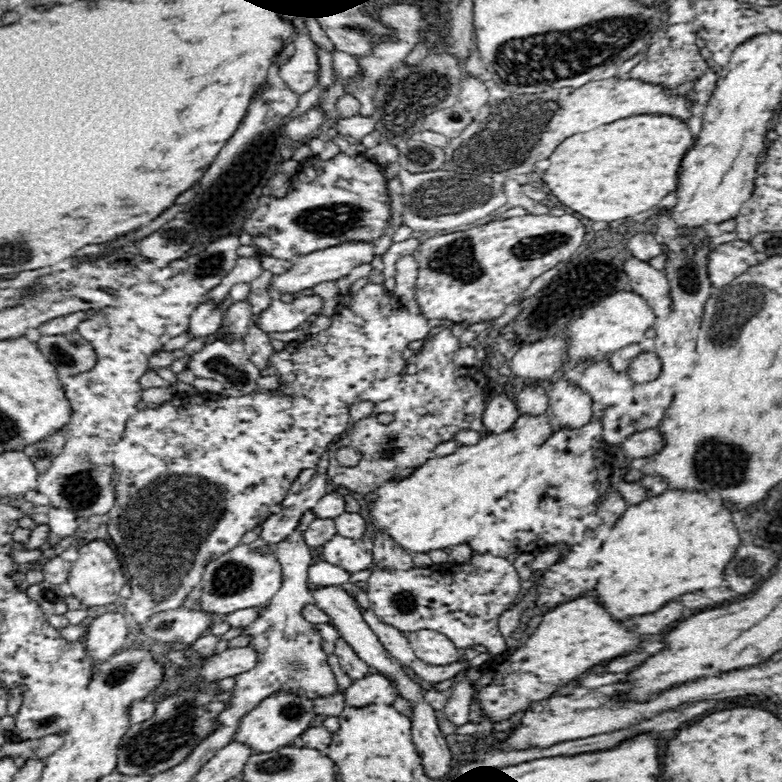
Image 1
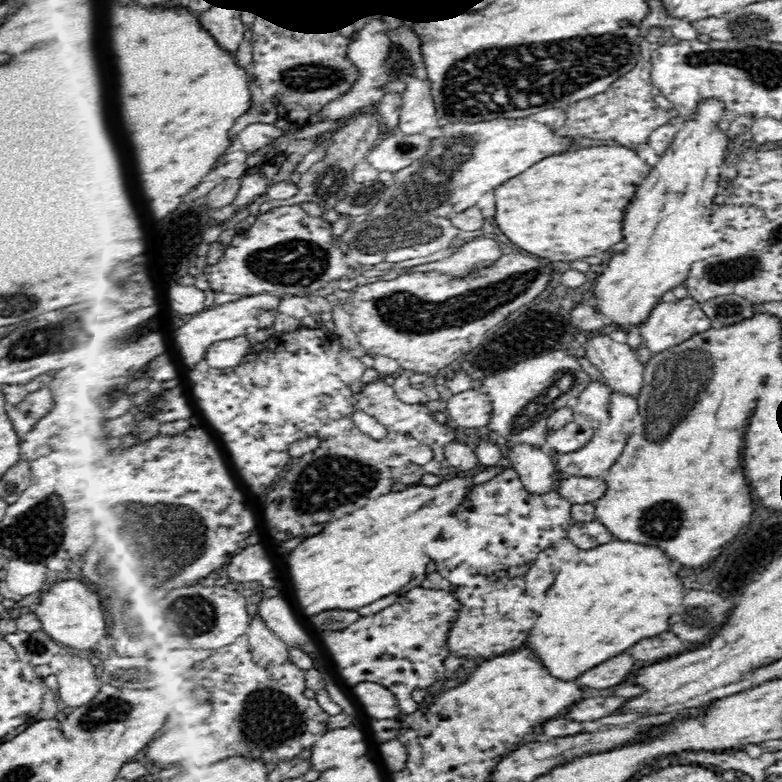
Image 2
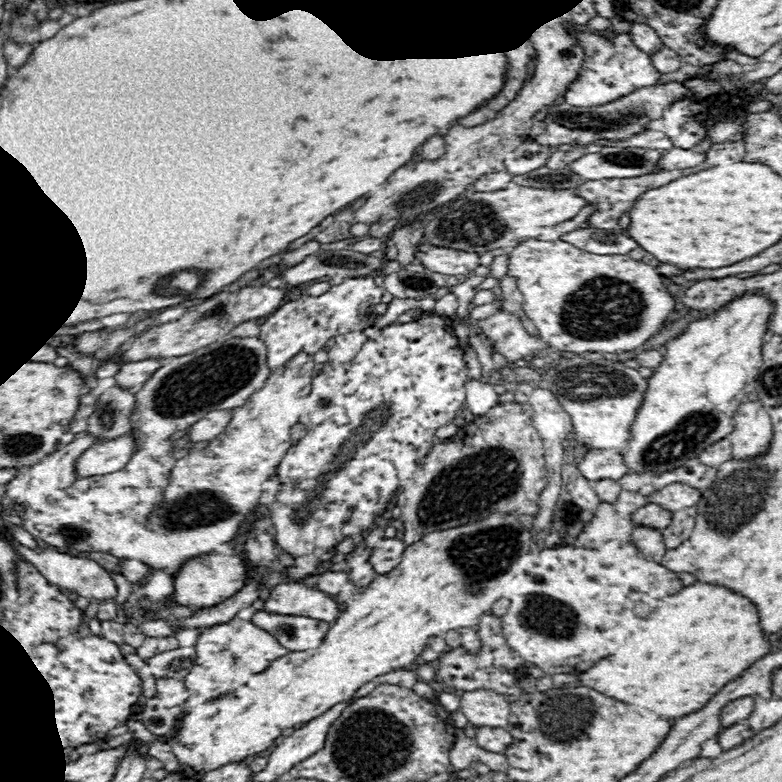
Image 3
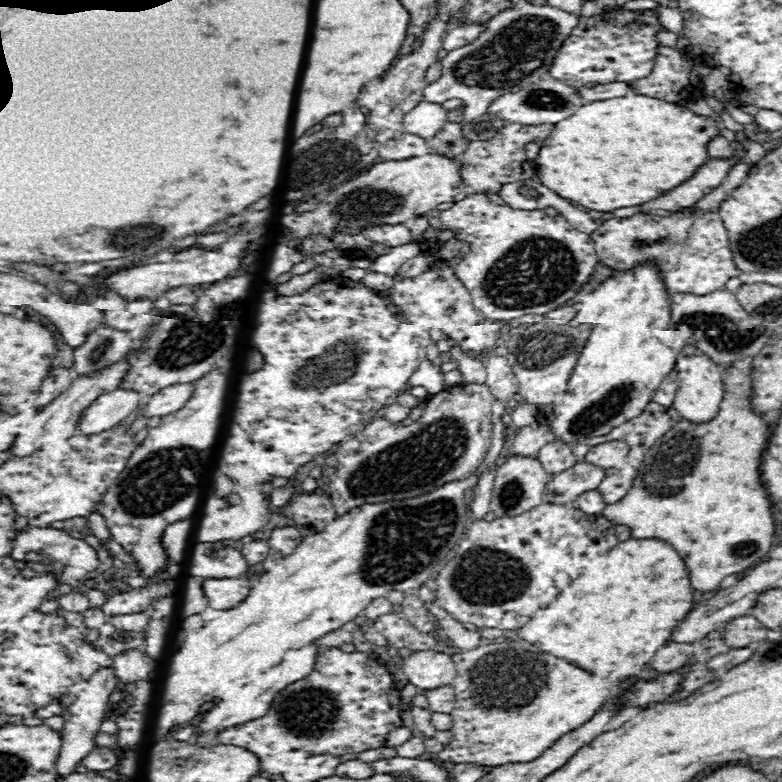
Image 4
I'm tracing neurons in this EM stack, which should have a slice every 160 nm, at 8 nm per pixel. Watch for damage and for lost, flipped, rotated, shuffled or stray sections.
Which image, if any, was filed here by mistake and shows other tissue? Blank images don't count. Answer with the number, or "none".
none

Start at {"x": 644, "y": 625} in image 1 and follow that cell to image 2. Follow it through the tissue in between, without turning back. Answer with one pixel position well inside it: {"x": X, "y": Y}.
{"x": 611, "y": 673}

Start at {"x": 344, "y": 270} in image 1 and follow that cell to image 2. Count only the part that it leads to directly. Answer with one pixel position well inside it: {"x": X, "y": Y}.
{"x": 216, "y": 324}

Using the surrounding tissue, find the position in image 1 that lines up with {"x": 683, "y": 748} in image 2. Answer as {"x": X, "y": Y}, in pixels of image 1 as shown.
{"x": 743, "y": 700}

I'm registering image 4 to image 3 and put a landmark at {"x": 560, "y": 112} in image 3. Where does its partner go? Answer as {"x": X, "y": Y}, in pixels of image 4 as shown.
{"x": 446, "y": 56}

